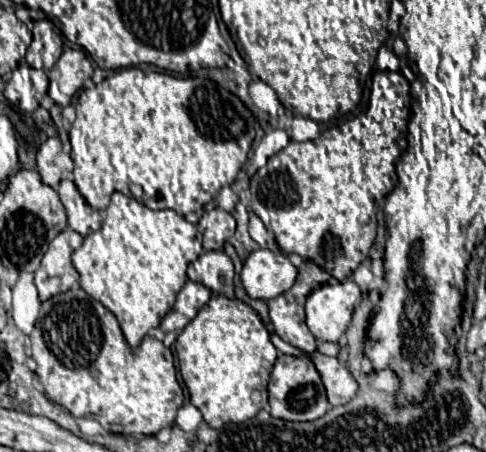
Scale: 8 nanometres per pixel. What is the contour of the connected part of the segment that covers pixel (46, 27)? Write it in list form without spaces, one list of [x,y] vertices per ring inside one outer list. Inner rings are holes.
[[[48,19],[35,22],[32,42],[25,61],[35,69],[50,70],[63,52],[64,40],[60,31]]]

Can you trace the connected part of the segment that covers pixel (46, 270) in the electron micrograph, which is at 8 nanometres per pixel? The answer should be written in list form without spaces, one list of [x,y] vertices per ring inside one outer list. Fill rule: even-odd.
[[[65,228],[45,252],[39,270],[35,272],[35,286],[39,300],[45,302],[61,292],[67,292],[79,282],[79,274],[71,264],[71,254],[83,244],[83,236],[71,228]]]

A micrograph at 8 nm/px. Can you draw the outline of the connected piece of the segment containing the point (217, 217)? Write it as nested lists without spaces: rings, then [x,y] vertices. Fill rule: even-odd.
[[[213,209],[206,212],[197,224],[203,236],[202,246],[206,251],[223,250],[225,242],[236,230],[236,221],[230,213]]]

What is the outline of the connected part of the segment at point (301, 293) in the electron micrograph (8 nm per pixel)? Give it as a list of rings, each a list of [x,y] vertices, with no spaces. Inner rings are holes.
[[[305,260],[299,266],[299,276],[297,276],[297,282],[293,284],[293,288],[289,288],[281,296],[269,300],[269,318],[271,318],[273,328],[279,334],[279,338],[285,340],[285,342],[289,342],[295,348],[305,350],[307,354],[315,352],[315,338],[313,338],[313,334],[309,332],[309,328],[305,324],[305,300],[311,294],[311,290],[315,290],[315,286],[319,286],[319,280],[329,280],[329,278],[331,276],[323,268],[319,268],[317,264]]]

